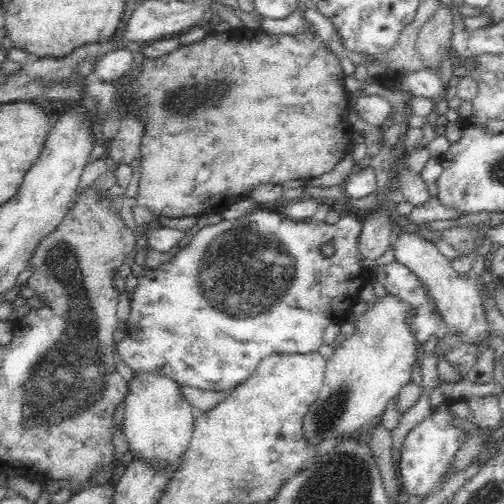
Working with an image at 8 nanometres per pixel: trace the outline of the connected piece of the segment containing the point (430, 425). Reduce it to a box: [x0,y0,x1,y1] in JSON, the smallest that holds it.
[398,404,468,502]

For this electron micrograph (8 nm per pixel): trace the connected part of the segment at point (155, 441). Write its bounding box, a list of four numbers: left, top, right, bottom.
[122,375,197,474]

